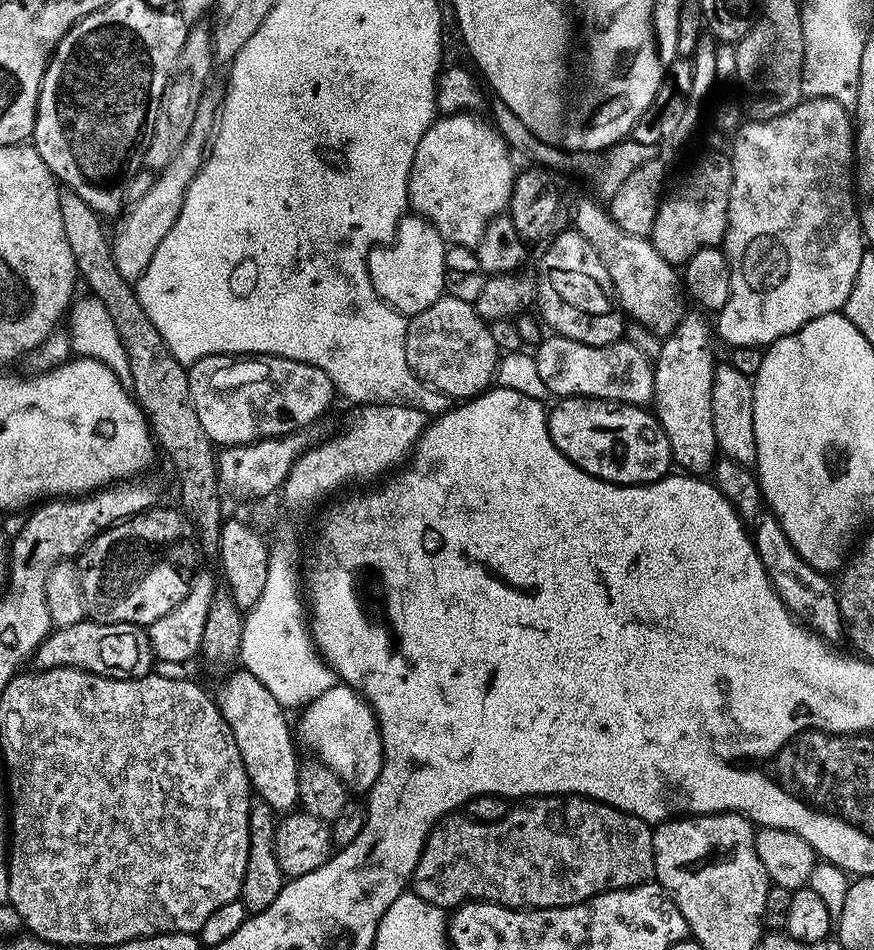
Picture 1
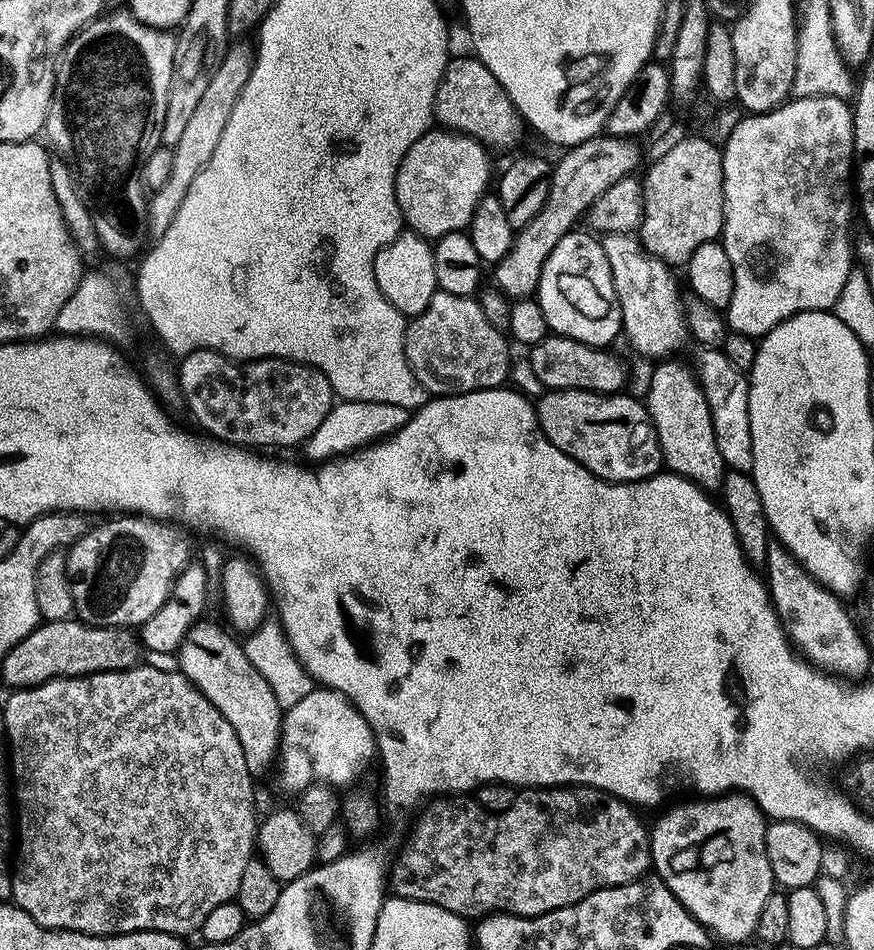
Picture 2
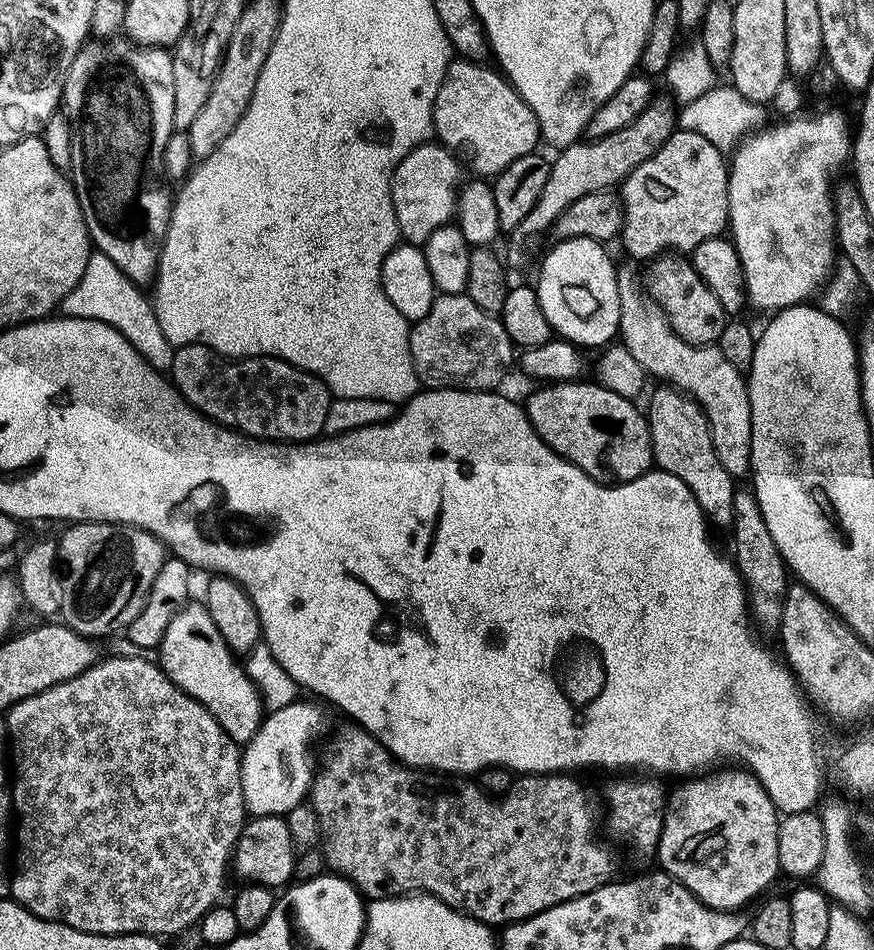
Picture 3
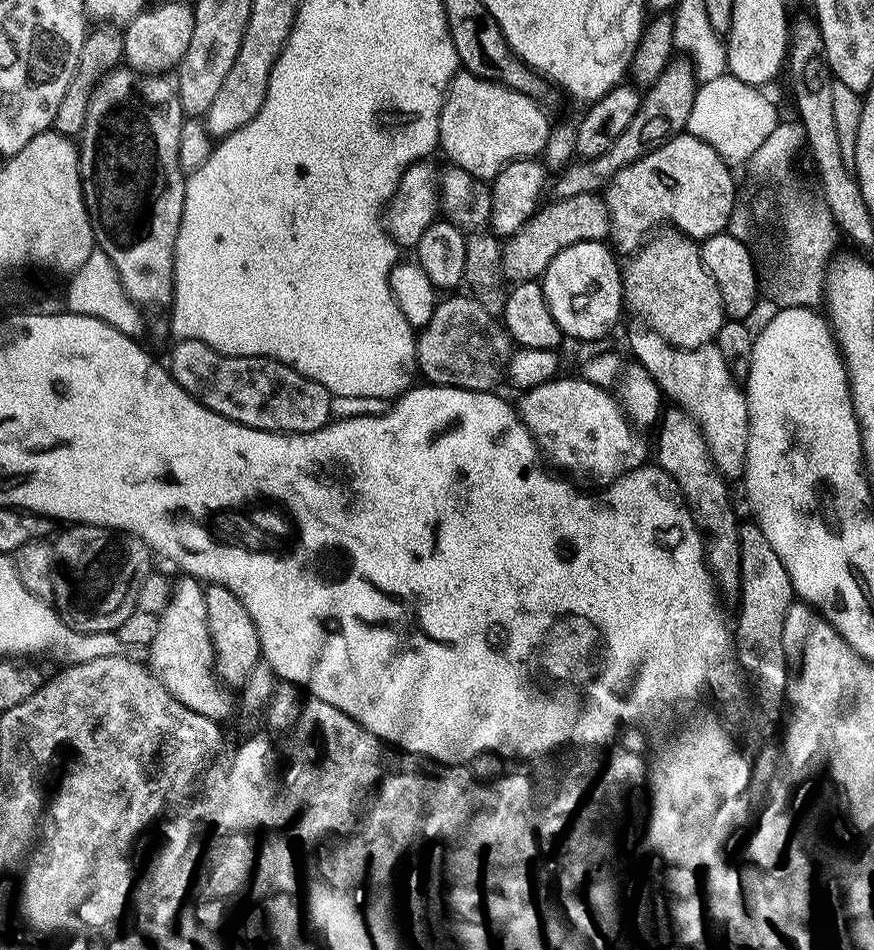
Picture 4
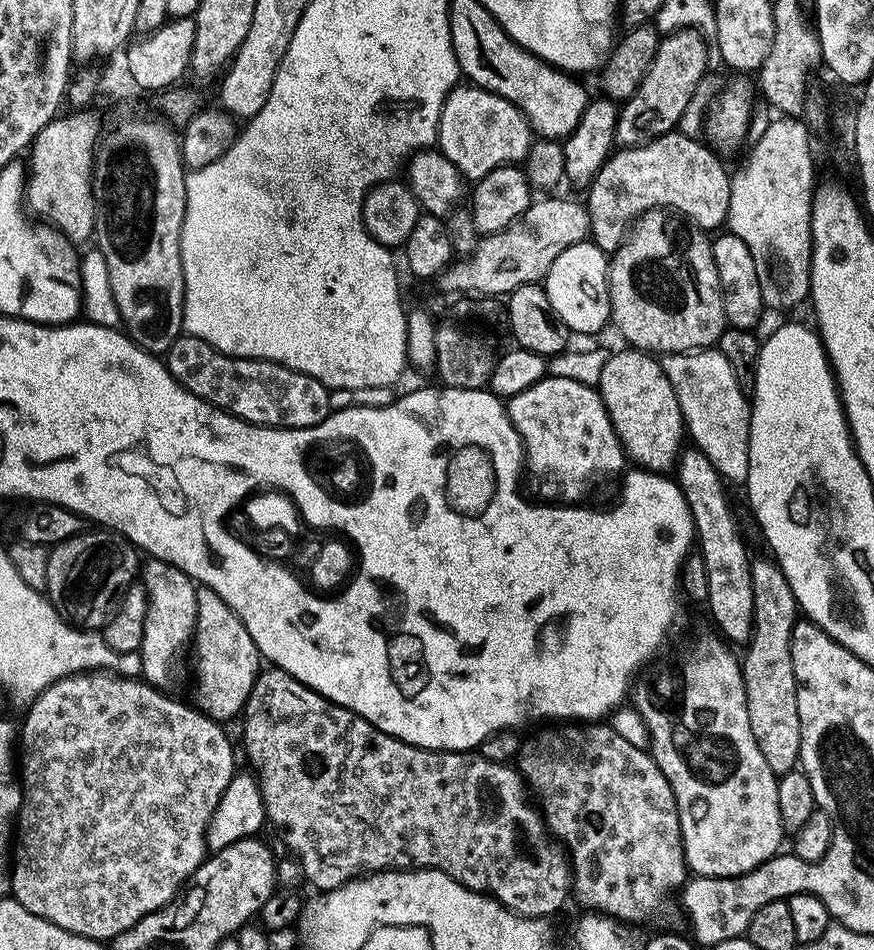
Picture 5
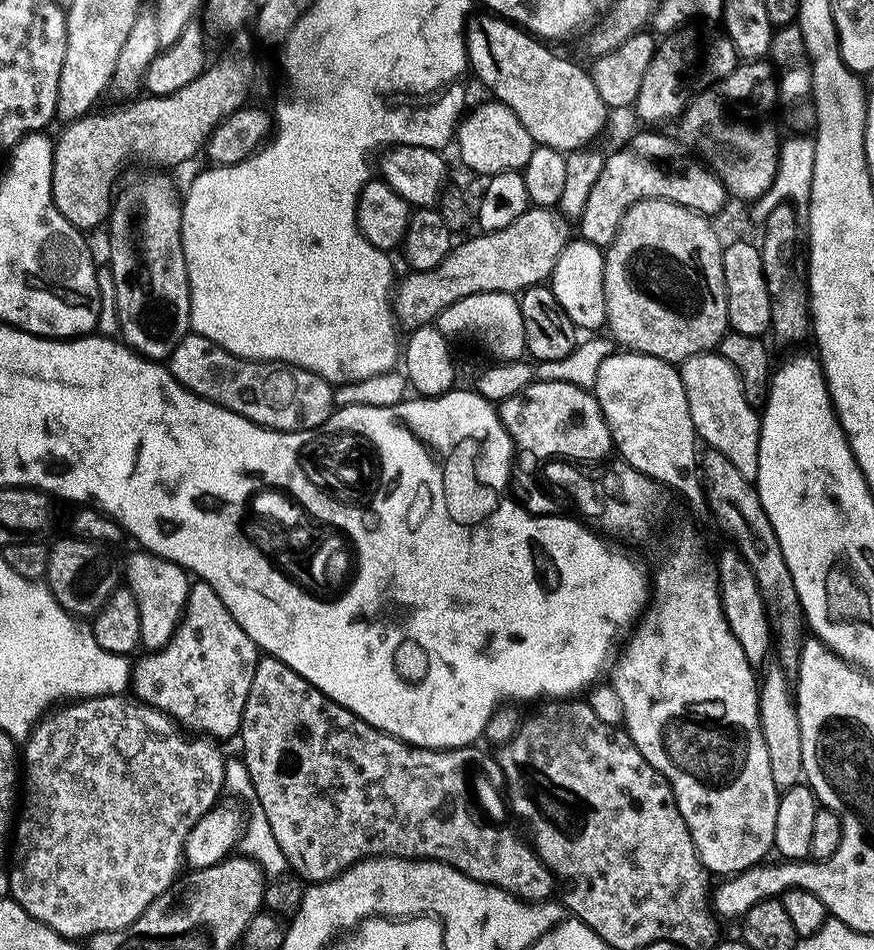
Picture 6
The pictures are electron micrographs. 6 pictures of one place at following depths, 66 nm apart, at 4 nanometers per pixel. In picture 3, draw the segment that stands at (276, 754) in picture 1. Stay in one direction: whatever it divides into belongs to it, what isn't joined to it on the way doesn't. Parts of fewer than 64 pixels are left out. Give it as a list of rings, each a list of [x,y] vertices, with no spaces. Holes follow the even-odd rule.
[[[189,602],[166,626],[166,634],[158,649],[158,663],[164,672],[182,691],[190,694],[223,726],[234,743],[247,744],[260,729],[260,721],[266,715],[264,701],[254,682],[248,677],[237,653],[224,641],[214,618],[200,602]]]

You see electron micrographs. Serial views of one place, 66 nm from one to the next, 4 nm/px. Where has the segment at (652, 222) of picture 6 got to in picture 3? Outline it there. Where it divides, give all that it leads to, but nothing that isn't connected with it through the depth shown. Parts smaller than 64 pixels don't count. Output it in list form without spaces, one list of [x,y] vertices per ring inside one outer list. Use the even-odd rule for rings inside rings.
[[[664,254],[651,261],[650,268],[651,295],[660,303],[676,334],[691,344],[715,345],[724,329],[726,314],[722,310],[722,302],[714,298],[714,290],[710,290],[710,286],[706,286],[706,282],[702,282],[702,278],[696,273],[696,267],[683,255]]]

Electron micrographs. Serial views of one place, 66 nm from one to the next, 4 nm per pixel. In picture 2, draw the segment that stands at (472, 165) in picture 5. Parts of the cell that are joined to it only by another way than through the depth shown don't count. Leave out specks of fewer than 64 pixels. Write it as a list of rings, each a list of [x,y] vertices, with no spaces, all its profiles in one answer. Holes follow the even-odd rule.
[[[453,55],[444,67],[432,107],[435,123],[449,132],[474,137],[489,150],[512,148],[519,142],[520,135],[526,132],[520,111],[485,64],[475,55],[467,55]]]

